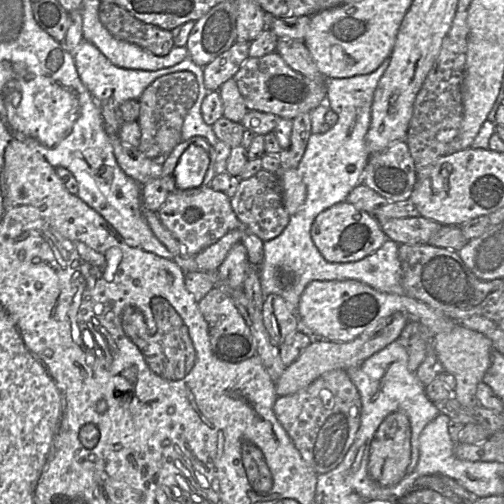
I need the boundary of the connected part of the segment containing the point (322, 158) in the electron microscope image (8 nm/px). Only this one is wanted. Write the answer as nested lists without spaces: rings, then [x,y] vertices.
[[[387,58],[369,74],[325,79],[326,103],[329,109],[337,114],[338,120],[326,133],[310,135],[297,167],[306,185],[305,202],[290,216],[288,225],[280,235],[263,243],[264,258],[259,266],[263,295],[280,295],[294,312],[297,310],[305,287],[312,281],[356,280],[379,292],[406,295],[402,286],[397,242],[387,238],[378,250],[362,260],[331,263],[323,258],[310,234],[316,216],[337,203],[344,202],[351,190],[362,182],[364,169],[370,156],[366,149],[365,136],[371,122],[373,96],[389,64],[390,58]]]

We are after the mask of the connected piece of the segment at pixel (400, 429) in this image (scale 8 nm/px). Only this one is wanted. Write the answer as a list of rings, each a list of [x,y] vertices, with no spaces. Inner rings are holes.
[[[393,412],[382,421],[369,451],[368,473],[375,482],[388,487],[407,475],[410,440],[410,422],[403,412]]]

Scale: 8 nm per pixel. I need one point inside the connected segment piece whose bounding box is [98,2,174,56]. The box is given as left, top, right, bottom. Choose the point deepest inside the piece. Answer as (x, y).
(118, 21)

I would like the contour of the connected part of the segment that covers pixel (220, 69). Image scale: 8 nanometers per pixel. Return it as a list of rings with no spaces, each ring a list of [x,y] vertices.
[[[236,41],[231,48],[203,67],[204,85],[208,92],[233,78],[249,57],[250,42]]]

